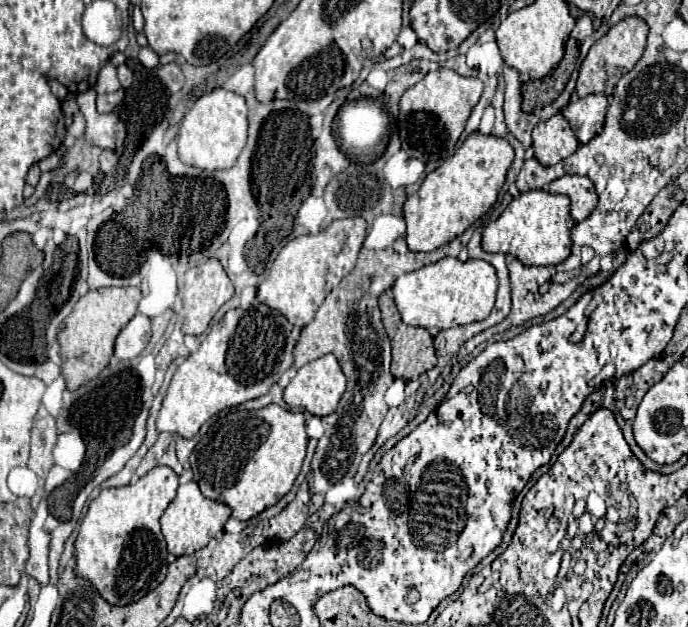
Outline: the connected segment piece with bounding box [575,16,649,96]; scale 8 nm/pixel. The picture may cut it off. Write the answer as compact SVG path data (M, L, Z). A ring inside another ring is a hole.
M627 16L621 22L617 22L615 26L611 26L611 30L591 46L587 58L583 60L575 92L579 96L587 96L587 94L607 94L609 96L609 94L613 94L619 78L623 74L627 74L637 64L637 60L643 56L647 34L649 34L649 26L639 16Z

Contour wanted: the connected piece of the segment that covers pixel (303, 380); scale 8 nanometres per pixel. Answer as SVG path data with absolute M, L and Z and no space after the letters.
M325 354L325 356L309 362L309 364L305 364L303 368L299 368L297 376L285 388L285 396L283 398L291 408L299 408L301 406L311 414L327 416L337 408L337 404L339 404L339 400L341 400L341 396L345 392L345 384L347 384L345 382L345 374L341 370L337 358L333 354Z

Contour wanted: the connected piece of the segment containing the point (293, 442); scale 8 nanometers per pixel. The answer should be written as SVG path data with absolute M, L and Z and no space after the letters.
M269 404L259 410L235 408L217 416L191 452L189 462L203 496L227 504L233 510L231 516L249 520L293 488L305 450L307 434L303 412Z

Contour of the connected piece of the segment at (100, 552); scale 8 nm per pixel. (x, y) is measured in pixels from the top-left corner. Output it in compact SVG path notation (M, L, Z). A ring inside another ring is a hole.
M157 466L137 482L121 488L105 488L91 502L77 534L77 574L87 578L109 604L131 604L155 590L167 574L167 544L159 518L175 498L177 474L169 466Z

